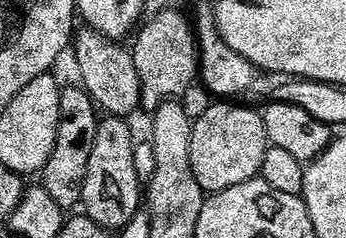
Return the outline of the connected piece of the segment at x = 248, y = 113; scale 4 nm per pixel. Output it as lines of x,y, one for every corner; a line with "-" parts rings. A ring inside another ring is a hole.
212,101
209,109
194,119
189,137
189,165
193,165
193,177
197,177
197,185
201,185
204,193
214,193
221,189
229,189
229,185
241,185
241,181
249,181
259,175
261,161
269,146
262,114
251,107
242,107
239,101

